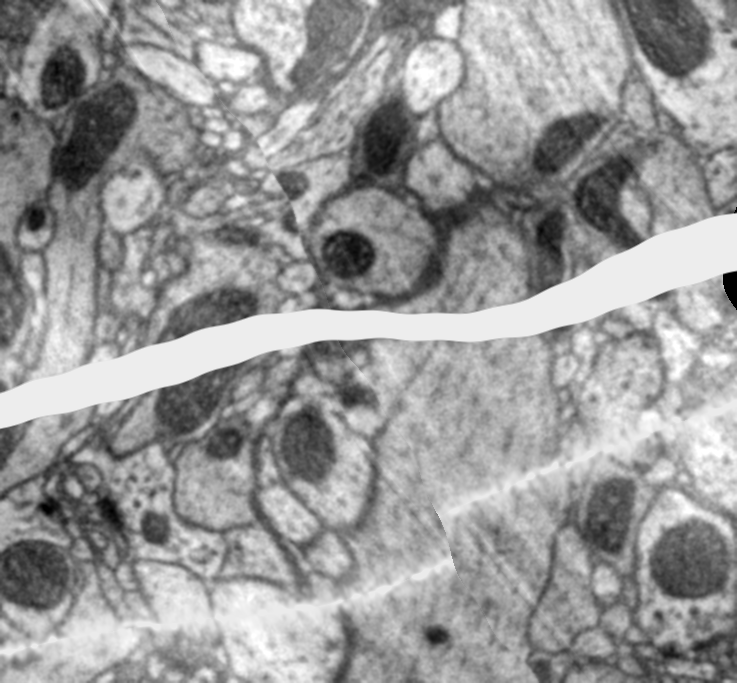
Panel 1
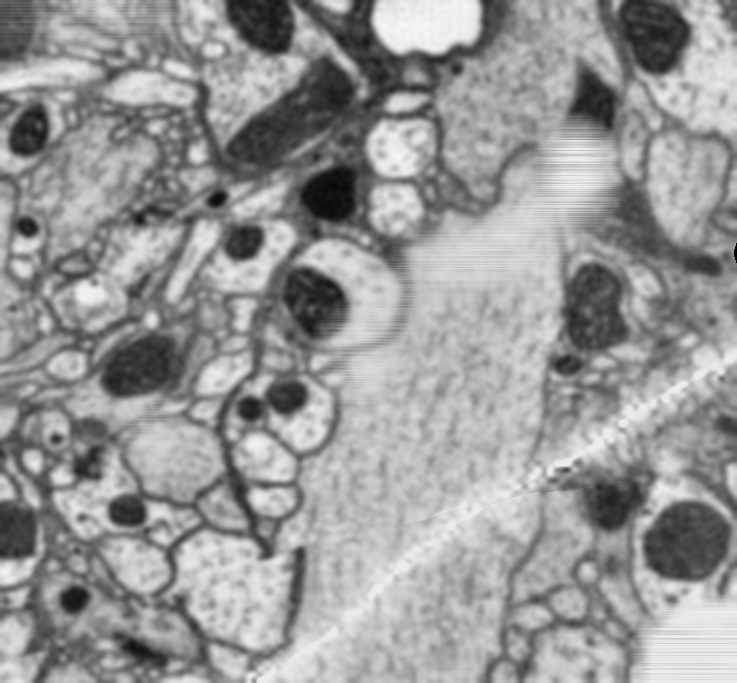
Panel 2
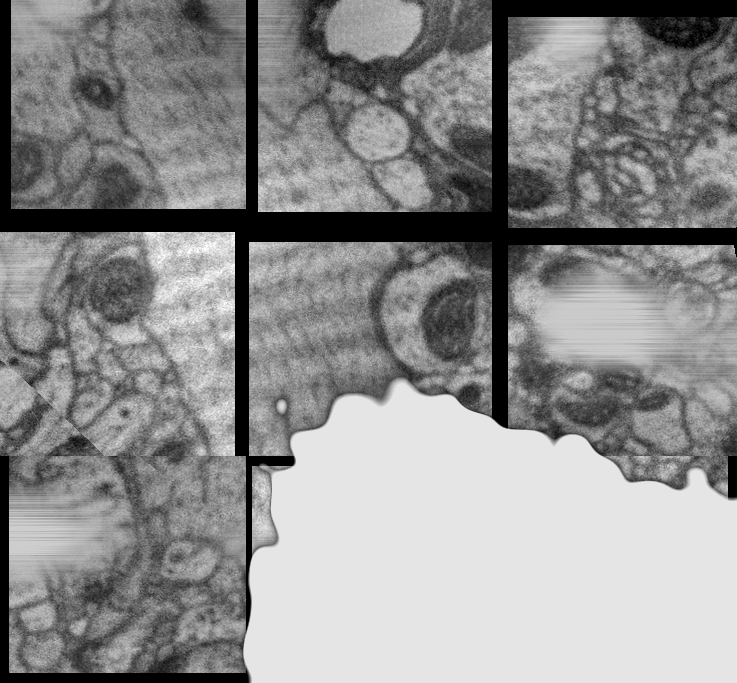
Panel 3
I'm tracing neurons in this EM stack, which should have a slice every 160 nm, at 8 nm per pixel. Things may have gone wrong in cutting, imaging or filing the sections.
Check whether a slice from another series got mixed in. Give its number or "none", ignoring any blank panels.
none

